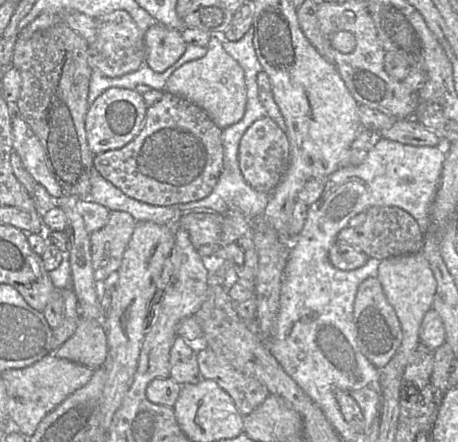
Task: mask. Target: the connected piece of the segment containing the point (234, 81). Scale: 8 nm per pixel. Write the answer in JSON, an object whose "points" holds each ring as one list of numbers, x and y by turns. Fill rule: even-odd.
{"points":[[211,32,210,35,211,37,207,45,207,54,200,59,192,60,183,64,172,73,167,80,164,91,180,96,197,105,206,112,216,126,220,129,224,129,239,122,245,113,247,94,245,76,244,70,238,62,229,56,223,49,222,43,227,40,224,37,224,33]]}

